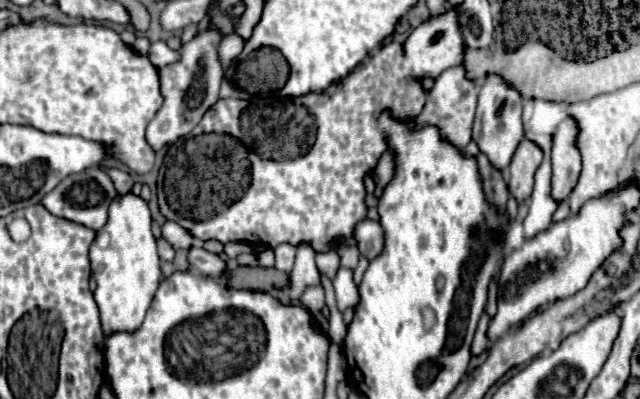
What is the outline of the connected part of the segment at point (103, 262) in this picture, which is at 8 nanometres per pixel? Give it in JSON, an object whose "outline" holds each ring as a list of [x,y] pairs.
{"outline":[[[132,193],[118,195],[110,203],[108,223],[96,233],[96,239],[90,247],[92,277],[98,283],[94,299],[100,309],[100,323],[104,337],[120,331],[134,333],[142,325],[144,315],[158,289],[162,273],[150,225],[152,219],[146,201],[142,201]]]}

